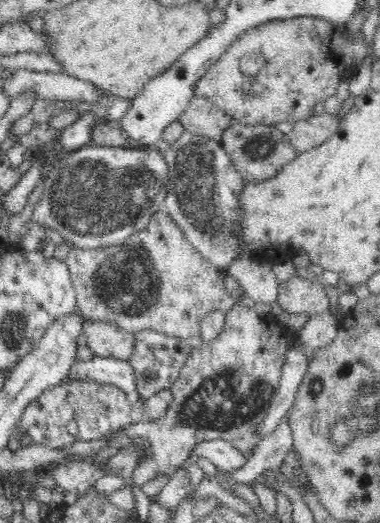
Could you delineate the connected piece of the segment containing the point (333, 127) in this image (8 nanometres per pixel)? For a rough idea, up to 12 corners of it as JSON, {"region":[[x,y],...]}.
{"region":[[323,112],[294,122],[287,136],[297,153],[323,144],[338,116]]}

